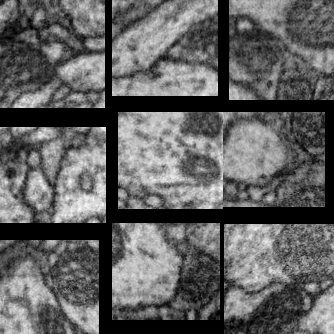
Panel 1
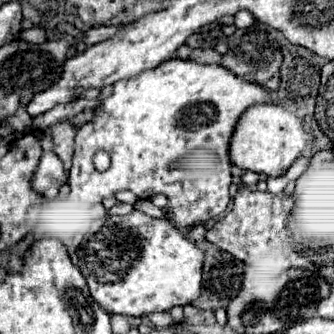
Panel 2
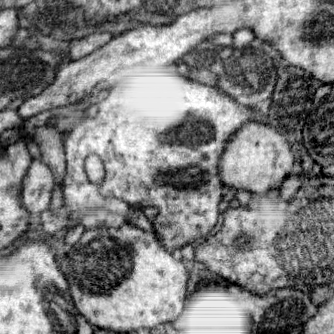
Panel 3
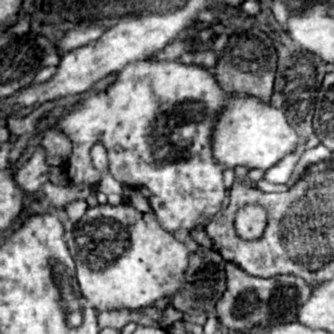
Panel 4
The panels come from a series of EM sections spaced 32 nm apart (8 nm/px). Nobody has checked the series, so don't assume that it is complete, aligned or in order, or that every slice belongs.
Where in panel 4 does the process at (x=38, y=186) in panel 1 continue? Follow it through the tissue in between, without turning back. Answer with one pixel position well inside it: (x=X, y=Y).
(x=36, y=173)

